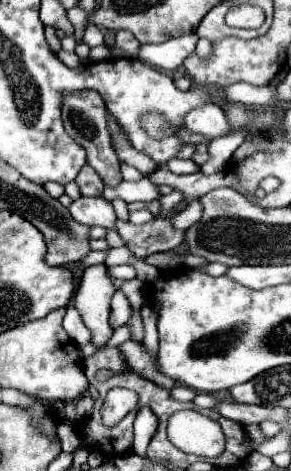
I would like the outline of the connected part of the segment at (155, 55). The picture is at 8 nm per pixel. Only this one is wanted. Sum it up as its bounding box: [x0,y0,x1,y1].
[138,32,198,72]

